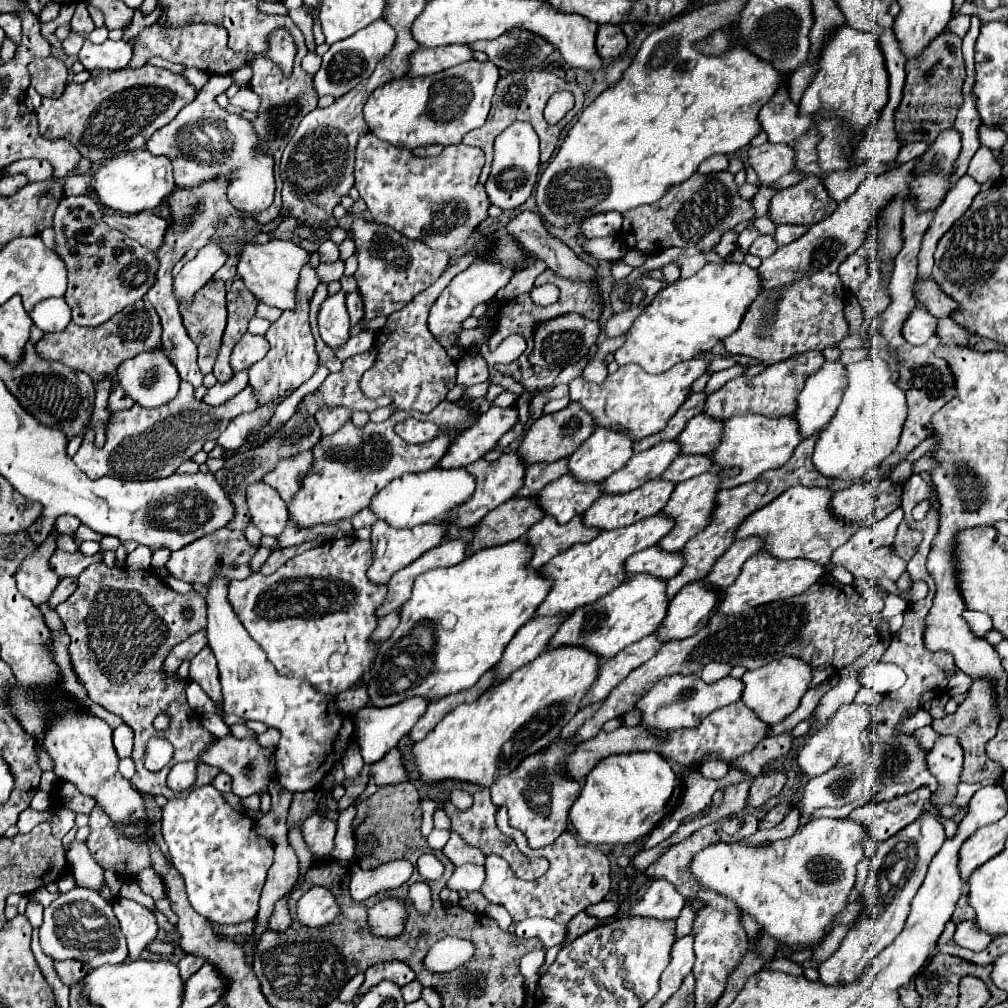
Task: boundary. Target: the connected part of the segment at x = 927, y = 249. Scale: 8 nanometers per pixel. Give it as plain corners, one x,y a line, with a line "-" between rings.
963,175
959,183
947,193
943,203
937,209
935,223
931,225
931,231
923,237
923,255
919,261
919,275
922,280
931,279
931,267
933,267
933,251
941,235
971,207
975,195
981,191
981,185
971,179
971,175

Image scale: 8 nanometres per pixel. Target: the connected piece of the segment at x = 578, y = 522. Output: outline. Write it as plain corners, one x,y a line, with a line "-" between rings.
545,515
527,533
527,541
533,543
533,547
535,547
535,555
531,559
531,565
535,569
539,569
549,559
553,559
555,555
569,549
573,543
591,541
599,533
601,533
601,529
587,527
583,523
583,515
571,519
569,523
557,523
557,519
553,515

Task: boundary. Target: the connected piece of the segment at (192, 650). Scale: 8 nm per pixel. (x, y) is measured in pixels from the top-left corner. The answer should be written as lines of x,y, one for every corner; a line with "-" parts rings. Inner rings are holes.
205,629
193,633
189,639
185,639
183,643
179,643
179,645
171,651
171,655
167,657
167,663
163,665
165,671
167,671
167,673
177,671
177,667
179,667
183,661
193,659
203,647
207,647
207,631
205,631

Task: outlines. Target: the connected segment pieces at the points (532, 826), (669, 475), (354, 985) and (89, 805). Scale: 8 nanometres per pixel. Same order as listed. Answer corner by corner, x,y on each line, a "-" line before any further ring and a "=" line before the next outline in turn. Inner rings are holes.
575,737
555,741
547,749
525,757
509,775
501,775
491,785
491,799
495,805
505,805
509,809
509,823
521,829
531,847
543,847
553,843
565,829
569,819
569,809
581,793
581,781
571,779
563,769
561,761
577,749
=
679,455
671,467
661,475
661,479
681,483
685,479
691,479
699,473
707,473
713,469
713,459
711,455
=
355,975
355,977
343,987
343,991
339,993
339,1001
353,1001
353,999
357,997
357,993
359,993
363,981
365,981
363,975
=
59,781
59,785
61,785
61,789
53,791
55,799
63,797
63,802
59,803
59,805
71,809
75,813
91,813
91,809
95,807
95,799
93,797
83,795
75,785
71,785
67,781

